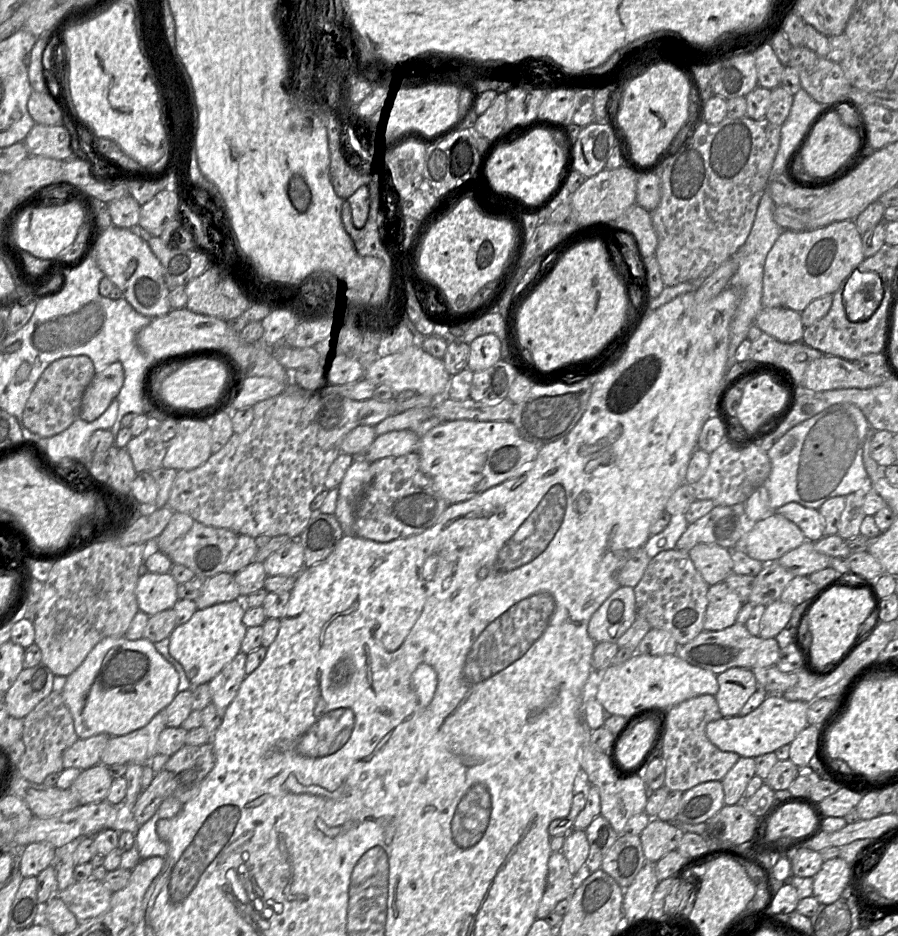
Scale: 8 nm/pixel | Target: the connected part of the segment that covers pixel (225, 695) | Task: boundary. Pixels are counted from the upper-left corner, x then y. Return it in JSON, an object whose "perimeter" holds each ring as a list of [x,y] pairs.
{"perimeter":[[[238,653],[209,683],[212,703],[223,716],[226,708],[236,697],[247,676],[245,673],[247,654]]]}

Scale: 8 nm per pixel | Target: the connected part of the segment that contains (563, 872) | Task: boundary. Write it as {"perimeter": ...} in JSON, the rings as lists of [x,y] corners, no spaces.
{"perimeter":[[[552,852],[548,861],[546,888],[536,912],[537,919],[545,919],[555,906],[564,899],[570,899],[573,891],[592,872],[586,866],[575,875],[562,852]]]}

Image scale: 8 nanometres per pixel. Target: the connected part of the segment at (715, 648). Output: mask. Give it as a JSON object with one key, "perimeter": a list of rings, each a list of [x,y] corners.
{"perimeter":[[[736,622],[723,630],[702,630],[692,641],[679,646],[676,654],[693,666],[719,675],[735,667],[752,669],[776,666],[781,656],[781,648],[775,638],[763,639],[753,636],[745,625]]]}

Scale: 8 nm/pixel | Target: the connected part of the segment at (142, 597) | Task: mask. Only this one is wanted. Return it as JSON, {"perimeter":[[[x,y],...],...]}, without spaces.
{"perimeter":[[[170,572],[143,573],[138,579],[135,590],[139,611],[150,617],[172,609],[178,601],[177,587],[178,583]]]}

